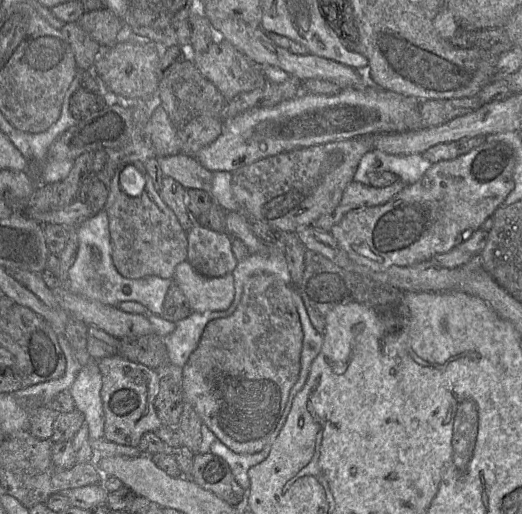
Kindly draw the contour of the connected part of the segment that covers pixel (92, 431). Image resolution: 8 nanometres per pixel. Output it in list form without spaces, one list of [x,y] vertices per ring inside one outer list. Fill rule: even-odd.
[[[91,361],[81,368],[68,390],[74,400],[75,408],[84,416],[84,424],[88,427],[90,440],[104,437],[101,387],[102,376],[97,366],[97,361]]]

